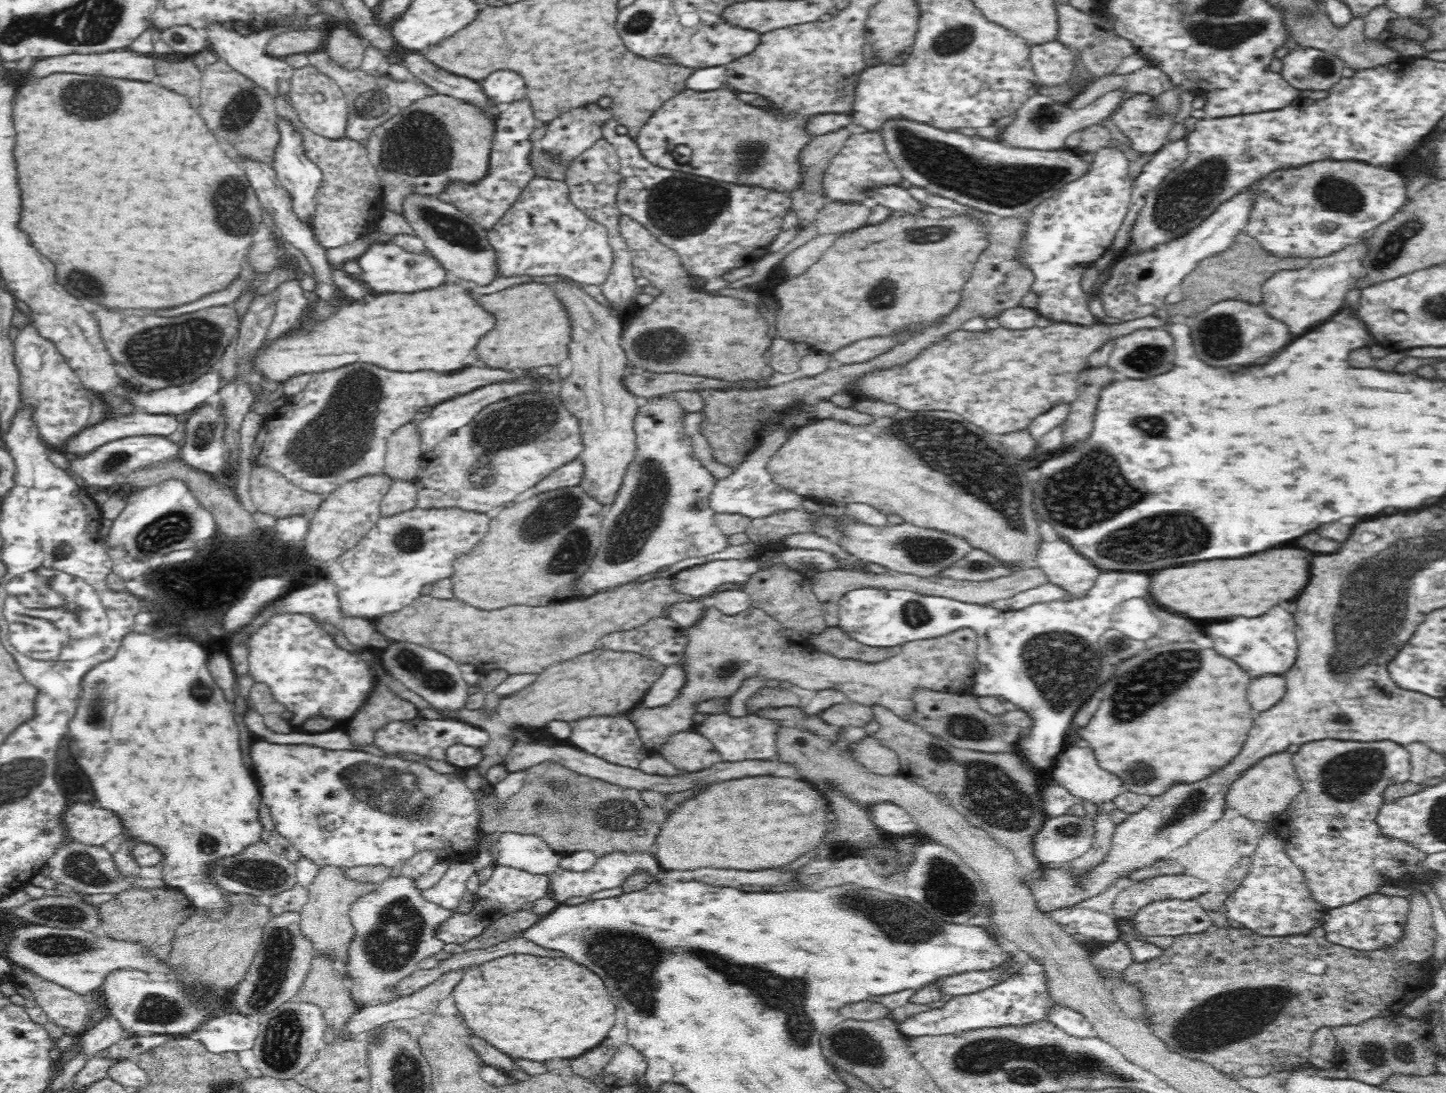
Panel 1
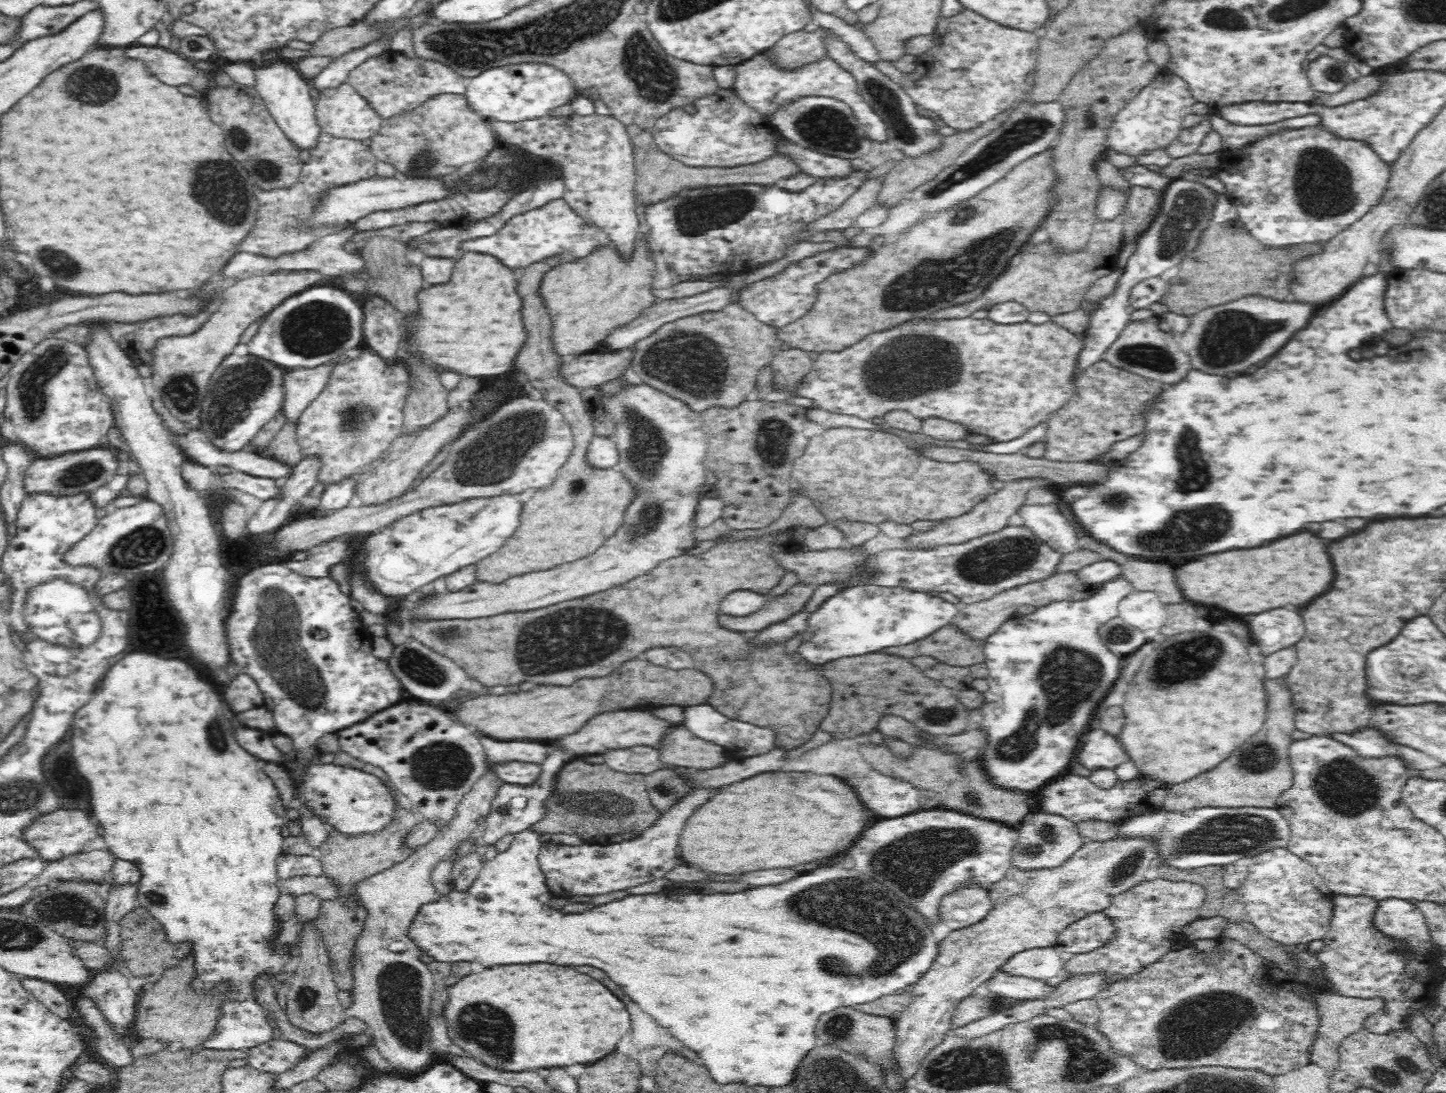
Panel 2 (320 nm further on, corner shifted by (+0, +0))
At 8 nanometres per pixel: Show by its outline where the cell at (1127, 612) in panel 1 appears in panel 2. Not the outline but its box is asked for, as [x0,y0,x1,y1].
[1118,590,1166,631]

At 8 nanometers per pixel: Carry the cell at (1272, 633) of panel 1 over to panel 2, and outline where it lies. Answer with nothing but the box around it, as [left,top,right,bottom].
[1242,608,1304,656]

